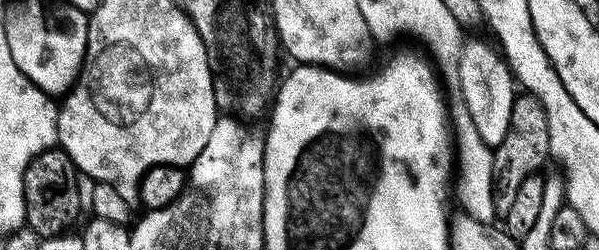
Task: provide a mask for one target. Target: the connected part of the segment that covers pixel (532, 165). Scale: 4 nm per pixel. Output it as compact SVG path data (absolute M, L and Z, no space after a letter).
M528 92L520 93L513 99L511 124L507 136L494 149L493 156L493 195L498 217L505 217L515 202L515 195L523 180L531 174L538 173L541 166L550 159L549 132L546 112L539 99Z

